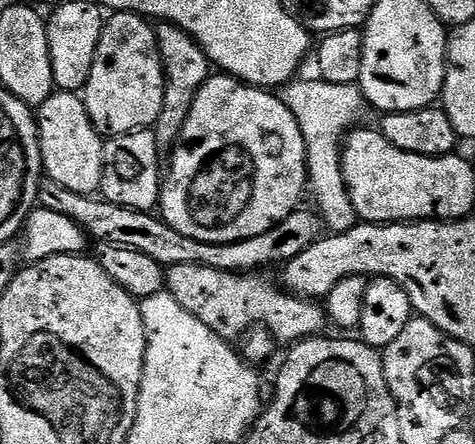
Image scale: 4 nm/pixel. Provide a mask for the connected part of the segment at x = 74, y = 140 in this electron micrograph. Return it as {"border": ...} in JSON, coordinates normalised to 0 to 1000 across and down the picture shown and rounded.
{"border":[[[116,203],[78,245],[80,318],[95,394],[135,428],[198,441],[215,419],[217,300],[200,288],[181,245],[181,227],[162,207]]]}

